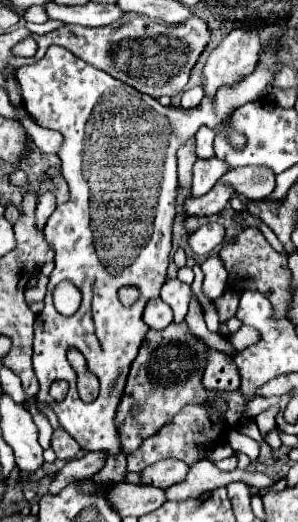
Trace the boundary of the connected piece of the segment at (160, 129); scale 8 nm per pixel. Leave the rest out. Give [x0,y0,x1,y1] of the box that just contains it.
[17,38,281,454]

